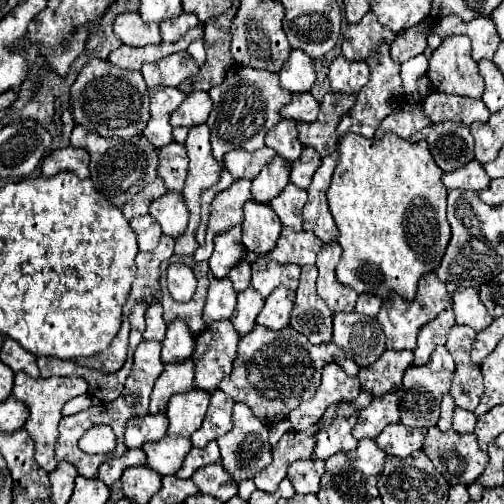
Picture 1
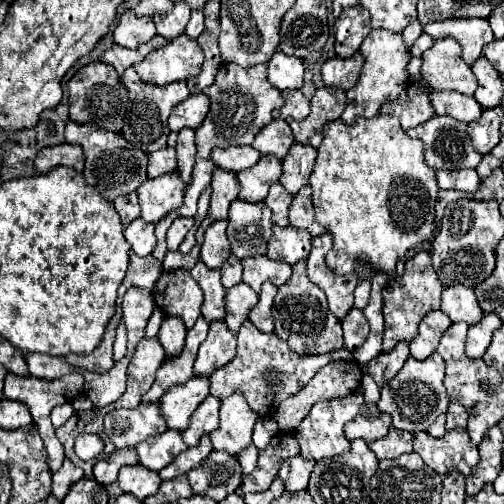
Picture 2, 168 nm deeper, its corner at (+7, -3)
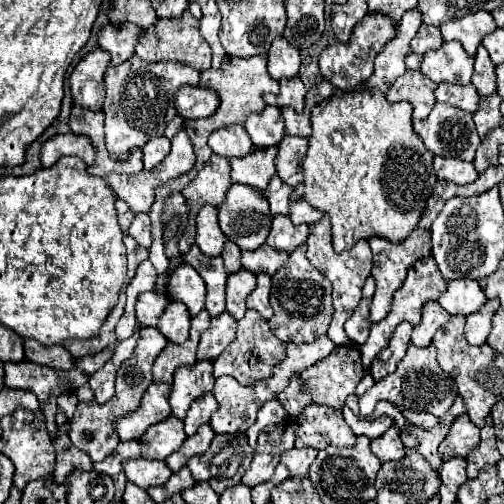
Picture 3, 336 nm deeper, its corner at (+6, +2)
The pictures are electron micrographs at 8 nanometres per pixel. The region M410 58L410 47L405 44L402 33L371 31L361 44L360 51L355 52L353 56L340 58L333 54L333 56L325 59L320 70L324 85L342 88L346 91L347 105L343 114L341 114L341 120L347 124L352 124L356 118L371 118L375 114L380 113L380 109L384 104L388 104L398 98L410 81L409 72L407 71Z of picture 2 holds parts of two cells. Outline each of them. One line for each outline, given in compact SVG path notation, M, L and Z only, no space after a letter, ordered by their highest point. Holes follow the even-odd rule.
M371 31L361 44L360 52L363 54L365 63L357 84L346 91L347 105L341 114L341 120L347 124L355 122L356 118L371 118L380 113L381 107L398 98L410 81L407 66L411 53L402 33Z
M360 51L349 58L340 58L333 54L325 59L320 70L324 85L342 88L345 91L350 90L359 81L364 63Z

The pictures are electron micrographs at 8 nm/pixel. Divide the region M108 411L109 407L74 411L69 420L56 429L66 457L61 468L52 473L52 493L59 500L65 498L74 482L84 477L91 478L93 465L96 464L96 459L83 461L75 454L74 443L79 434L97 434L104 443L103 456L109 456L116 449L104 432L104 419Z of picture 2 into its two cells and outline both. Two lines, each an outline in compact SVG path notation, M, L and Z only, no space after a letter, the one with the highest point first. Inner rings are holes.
M93 407L80 412L74 411L69 420L56 429L57 438L61 442L62 447L64 447L66 459L71 460L78 468L83 469L84 477L86 478L92 477L92 469L93 465L96 464L96 459L83 461L81 458L78 458L74 452L74 443L79 434L97 434L104 443L102 455L109 456L109 454L112 454L116 447L111 444L104 432L104 419L108 411L109 407Z
M65 459L61 468L52 473L52 493L62 501L71 485L81 478L84 478L83 469L78 468L71 460Z

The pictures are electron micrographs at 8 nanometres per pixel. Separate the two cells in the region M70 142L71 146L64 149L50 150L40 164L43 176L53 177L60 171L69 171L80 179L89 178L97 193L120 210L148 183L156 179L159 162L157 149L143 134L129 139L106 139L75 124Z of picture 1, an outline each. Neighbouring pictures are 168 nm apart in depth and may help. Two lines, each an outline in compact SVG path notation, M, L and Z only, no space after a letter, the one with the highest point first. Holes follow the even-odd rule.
M75 124L70 142L71 146L88 151L91 158L89 179L92 180L93 187L96 188L97 193L104 197L104 200L109 201L120 210L148 183L156 179L159 162L157 149L143 134L137 137L129 137L129 139L106 139L83 129L81 125Z
M73 146L52 149L41 162L41 171L45 177L53 177L60 171L69 171L80 179L86 179L89 178L90 159L90 154L85 149Z

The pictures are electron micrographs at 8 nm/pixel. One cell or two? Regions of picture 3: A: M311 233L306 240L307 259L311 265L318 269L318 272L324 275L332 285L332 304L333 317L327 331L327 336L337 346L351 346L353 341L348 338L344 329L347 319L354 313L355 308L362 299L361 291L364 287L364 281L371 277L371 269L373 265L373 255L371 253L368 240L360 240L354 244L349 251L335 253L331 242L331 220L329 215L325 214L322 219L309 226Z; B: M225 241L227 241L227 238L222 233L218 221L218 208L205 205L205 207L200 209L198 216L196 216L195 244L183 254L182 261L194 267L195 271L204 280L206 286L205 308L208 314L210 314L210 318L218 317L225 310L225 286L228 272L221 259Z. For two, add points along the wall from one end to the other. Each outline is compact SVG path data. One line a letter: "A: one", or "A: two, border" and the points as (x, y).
A: one
B: two, border (194, 244), (208, 256), (220, 256)

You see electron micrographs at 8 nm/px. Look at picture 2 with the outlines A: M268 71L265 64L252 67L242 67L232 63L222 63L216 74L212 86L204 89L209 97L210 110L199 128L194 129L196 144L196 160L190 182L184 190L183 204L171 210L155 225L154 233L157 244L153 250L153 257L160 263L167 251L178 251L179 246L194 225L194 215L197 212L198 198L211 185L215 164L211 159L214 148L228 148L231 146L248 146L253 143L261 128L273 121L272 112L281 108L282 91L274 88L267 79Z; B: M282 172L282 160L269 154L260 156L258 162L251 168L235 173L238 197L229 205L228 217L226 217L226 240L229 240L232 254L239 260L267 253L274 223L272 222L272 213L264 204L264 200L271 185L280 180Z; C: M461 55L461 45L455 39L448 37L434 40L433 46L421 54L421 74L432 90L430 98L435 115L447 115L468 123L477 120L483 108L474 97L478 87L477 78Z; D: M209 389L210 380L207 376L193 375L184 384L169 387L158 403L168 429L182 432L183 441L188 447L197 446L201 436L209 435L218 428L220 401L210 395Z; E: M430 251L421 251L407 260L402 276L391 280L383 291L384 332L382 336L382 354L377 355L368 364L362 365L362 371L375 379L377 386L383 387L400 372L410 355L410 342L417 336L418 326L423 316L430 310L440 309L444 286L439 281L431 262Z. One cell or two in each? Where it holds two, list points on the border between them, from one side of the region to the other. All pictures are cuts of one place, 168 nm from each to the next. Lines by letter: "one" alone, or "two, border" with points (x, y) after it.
A: two, border (193, 217), (179, 216), (169, 225), (165, 232), (165, 242), (168, 250)
B: two, border (238, 198), (251, 200), (263, 201)
C: two, border (432, 91), (454, 90), (473, 96)
D: two, border (210, 395), (190, 414), (189, 421), (182, 433)
E: two, border (409, 343), (401, 340), (388, 351), (382, 353)

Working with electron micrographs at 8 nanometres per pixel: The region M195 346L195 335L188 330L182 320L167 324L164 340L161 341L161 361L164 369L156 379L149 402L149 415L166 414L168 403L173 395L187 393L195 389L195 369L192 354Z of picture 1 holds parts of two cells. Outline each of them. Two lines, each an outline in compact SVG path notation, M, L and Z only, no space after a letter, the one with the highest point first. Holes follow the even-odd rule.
M182 320L167 324L164 340L161 341L161 361L163 364L179 364L192 358L195 335L188 330Z
M193 358L179 364L164 364L164 369L158 379L156 379L149 402L149 415L166 414L168 403L173 395L187 393L195 389L194 383L195 369Z

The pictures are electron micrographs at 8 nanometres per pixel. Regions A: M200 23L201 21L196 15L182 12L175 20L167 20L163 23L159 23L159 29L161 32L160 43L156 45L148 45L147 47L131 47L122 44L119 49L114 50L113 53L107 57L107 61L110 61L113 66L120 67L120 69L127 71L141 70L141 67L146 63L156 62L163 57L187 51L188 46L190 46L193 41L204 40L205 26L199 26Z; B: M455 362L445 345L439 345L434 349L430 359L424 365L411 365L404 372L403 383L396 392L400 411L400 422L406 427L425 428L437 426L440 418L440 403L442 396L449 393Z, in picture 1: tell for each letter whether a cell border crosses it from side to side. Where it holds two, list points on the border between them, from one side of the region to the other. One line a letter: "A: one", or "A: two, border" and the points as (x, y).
A: two, border (198, 26), (193, 26), (172, 43), (161, 42)
B: one

